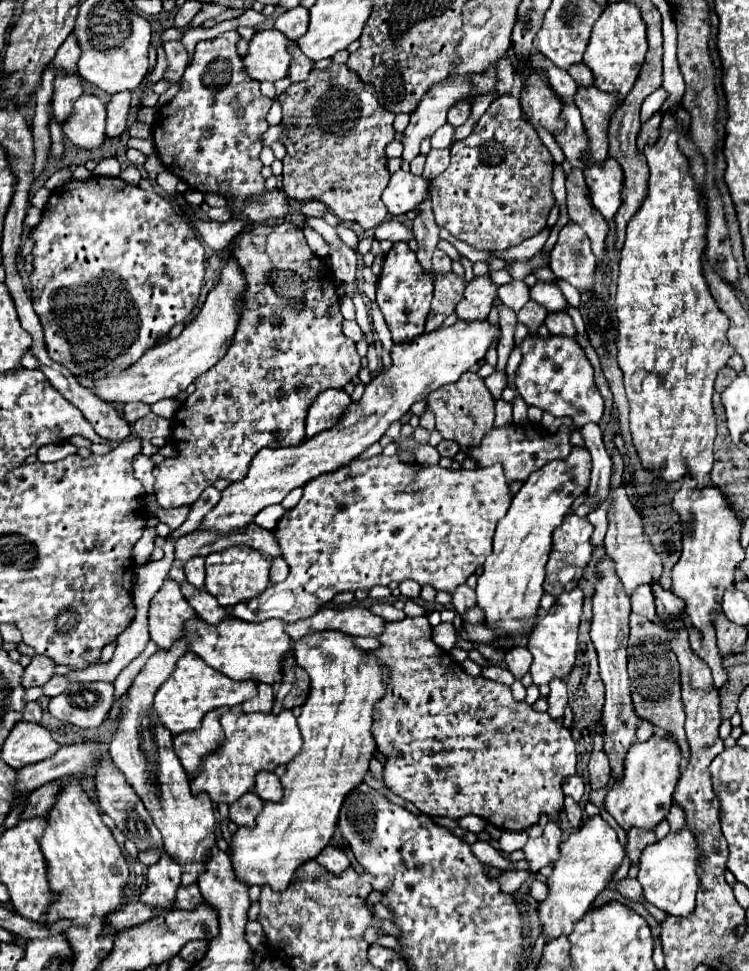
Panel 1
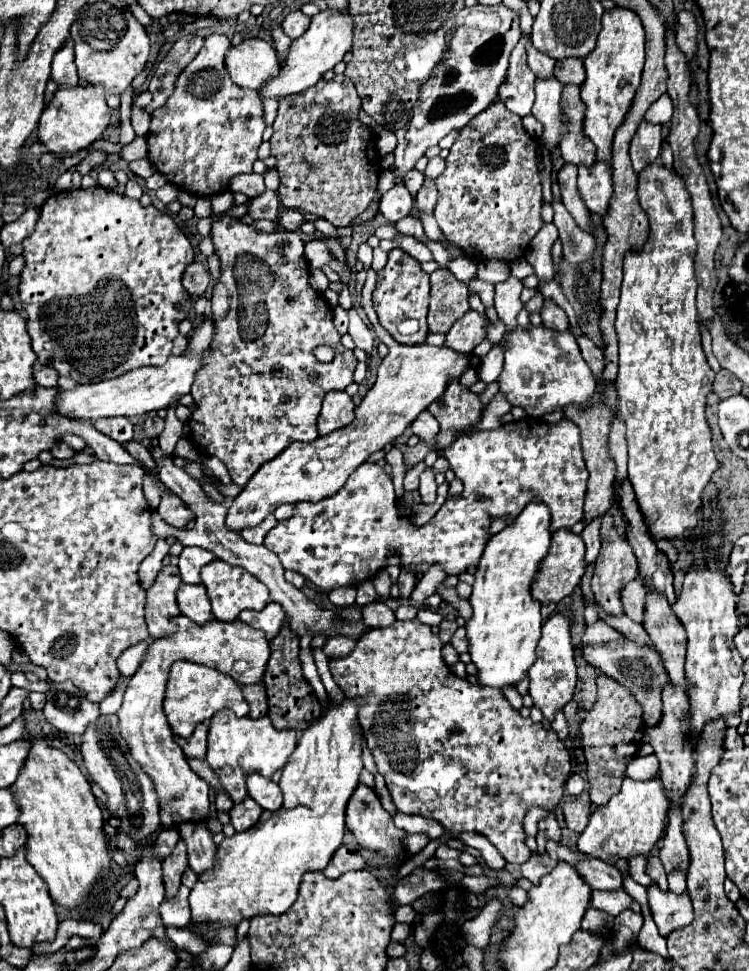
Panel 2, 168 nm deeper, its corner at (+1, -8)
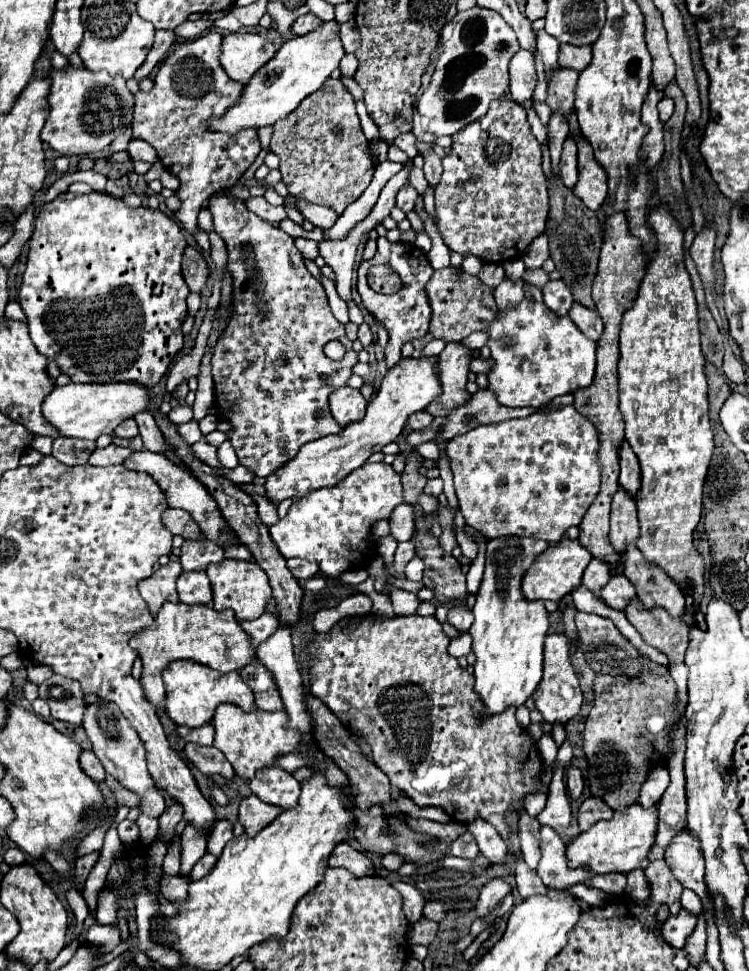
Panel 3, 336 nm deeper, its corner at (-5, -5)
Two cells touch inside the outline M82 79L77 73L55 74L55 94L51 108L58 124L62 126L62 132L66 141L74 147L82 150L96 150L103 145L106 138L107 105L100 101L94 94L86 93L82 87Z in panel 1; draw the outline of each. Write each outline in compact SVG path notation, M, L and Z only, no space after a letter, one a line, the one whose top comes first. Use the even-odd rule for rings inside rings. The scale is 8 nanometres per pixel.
M77 73L55 74L55 94L51 108L54 110L54 116L61 126L70 116L74 102L85 92L82 81L80 74Z
M82 93L74 102L70 116L62 123L66 141L82 150L96 150L106 138L107 105L90 93Z

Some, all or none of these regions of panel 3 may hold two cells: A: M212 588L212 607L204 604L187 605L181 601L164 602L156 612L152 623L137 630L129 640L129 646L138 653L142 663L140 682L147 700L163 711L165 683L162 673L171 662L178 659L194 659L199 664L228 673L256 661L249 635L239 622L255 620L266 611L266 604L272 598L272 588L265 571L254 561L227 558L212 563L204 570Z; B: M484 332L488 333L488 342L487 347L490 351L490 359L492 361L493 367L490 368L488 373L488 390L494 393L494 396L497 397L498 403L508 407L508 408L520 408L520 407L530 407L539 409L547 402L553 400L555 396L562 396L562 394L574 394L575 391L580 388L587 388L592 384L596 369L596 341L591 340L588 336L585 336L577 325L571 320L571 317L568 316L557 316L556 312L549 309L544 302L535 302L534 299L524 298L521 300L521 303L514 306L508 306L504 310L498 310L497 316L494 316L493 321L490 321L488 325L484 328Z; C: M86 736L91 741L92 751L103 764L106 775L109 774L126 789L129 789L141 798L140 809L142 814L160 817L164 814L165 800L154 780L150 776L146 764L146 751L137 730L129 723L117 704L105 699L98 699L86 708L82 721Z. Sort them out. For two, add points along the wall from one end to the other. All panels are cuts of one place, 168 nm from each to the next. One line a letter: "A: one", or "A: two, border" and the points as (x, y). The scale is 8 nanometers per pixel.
A: two, border (212, 608), (216, 610), (229, 608), (238, 622)
B: one
C: one

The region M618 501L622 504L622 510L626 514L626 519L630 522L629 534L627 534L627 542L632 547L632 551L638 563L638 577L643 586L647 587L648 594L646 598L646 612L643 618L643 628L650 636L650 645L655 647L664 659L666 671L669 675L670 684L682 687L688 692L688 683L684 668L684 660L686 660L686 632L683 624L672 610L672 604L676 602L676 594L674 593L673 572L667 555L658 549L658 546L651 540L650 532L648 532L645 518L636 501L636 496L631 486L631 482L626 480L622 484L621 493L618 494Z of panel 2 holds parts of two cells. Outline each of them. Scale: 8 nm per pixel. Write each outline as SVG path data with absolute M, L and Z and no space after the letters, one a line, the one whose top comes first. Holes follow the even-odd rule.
M629 480L623 482L621 493L618 494L618 501L622 504L622 510L626 514L626 519L630 522L630 530L626 539L632 547L632 551L636 557L636 563L638 563L638 577L640 577L640 582L643 583L643 586L647 587L648 592L652 592L652 594L663 594L664 598L668 599L669 604L674 604L677 596L674 593L674 577L671 565L669 565L669 559L665 553L658 549L657 544L651 540L645 518L638 506L633 486L631 486Z
M648 592L643 628L650 636L650 645L655 647L664 659L670 684L682 687L688 692L684 668L686 660L686 632L683 624L672 610L672 604L663 594Z

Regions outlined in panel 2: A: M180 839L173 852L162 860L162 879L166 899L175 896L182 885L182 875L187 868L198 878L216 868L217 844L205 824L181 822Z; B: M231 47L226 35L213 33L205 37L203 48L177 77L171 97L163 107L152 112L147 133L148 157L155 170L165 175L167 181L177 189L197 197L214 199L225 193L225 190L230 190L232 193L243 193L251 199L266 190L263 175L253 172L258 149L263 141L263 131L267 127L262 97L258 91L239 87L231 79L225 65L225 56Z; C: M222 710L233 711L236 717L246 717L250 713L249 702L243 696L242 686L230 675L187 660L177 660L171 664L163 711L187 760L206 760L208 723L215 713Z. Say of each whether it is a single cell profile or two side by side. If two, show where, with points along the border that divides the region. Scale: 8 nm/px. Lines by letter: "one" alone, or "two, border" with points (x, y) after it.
A: two, border (180, 837), (186, 850), (188, 867)
B: two, border (252, 172), (237, 174), (228, 183), (228, 189)
C: two, border (207, 723), (205, 721), (198, 723), (188, 737), (177, 735), (175, 737)

